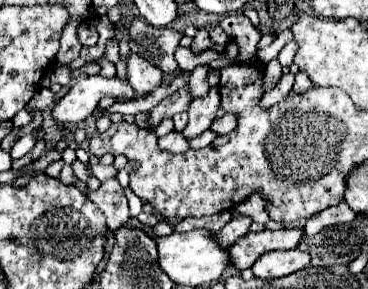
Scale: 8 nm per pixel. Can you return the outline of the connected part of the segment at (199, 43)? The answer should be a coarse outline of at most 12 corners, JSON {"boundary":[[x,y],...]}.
{"boundary":[[208,25],[196,29],[192,51],[200,53],[216,45],[210,41]]}

